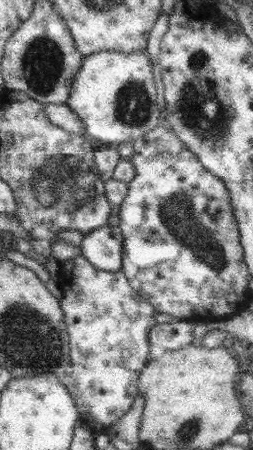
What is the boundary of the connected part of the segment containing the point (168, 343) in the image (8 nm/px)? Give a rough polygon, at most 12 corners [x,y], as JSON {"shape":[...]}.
{"shape":[[191,321],[155,323],[151,345],[177,350],[191,343]]}

